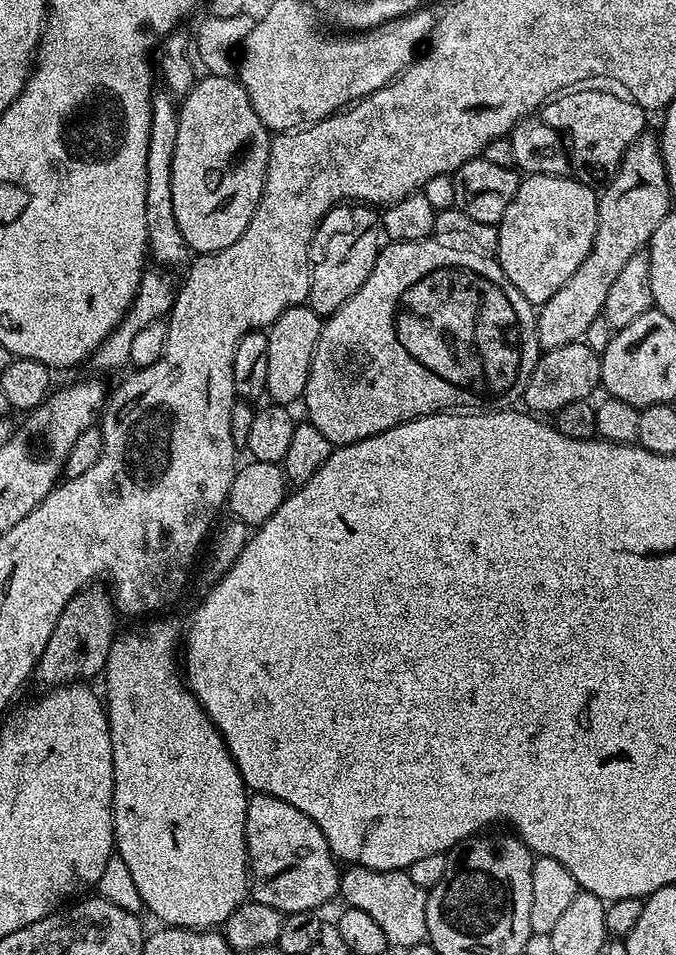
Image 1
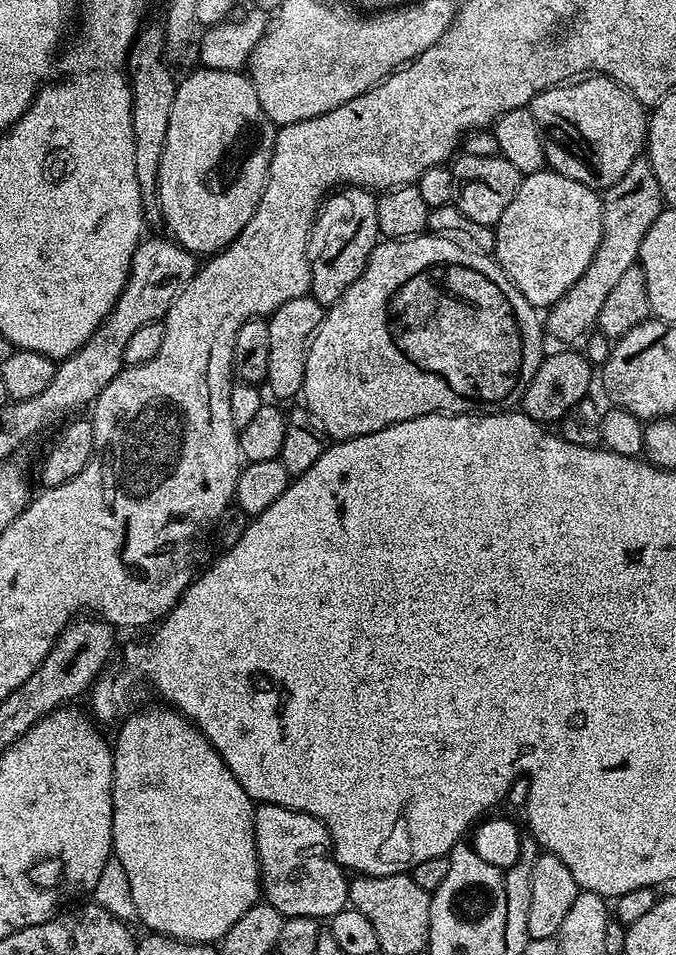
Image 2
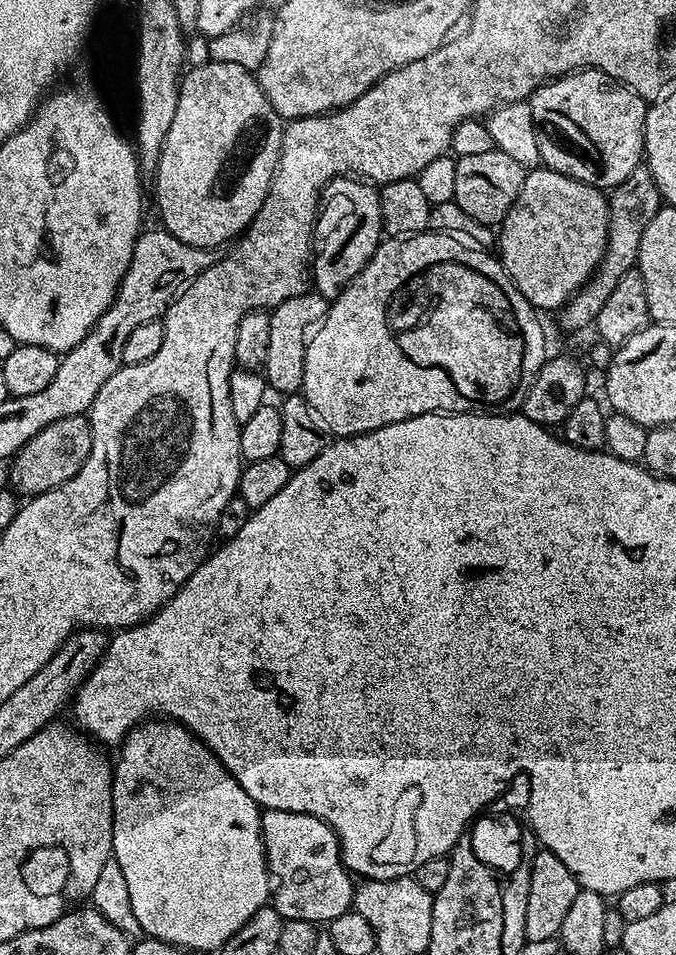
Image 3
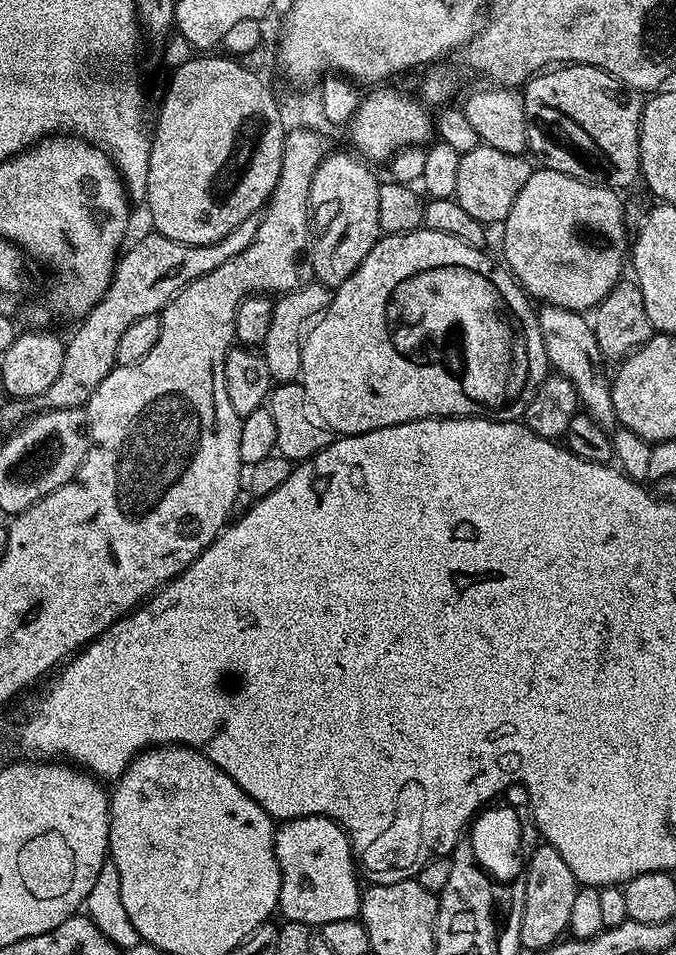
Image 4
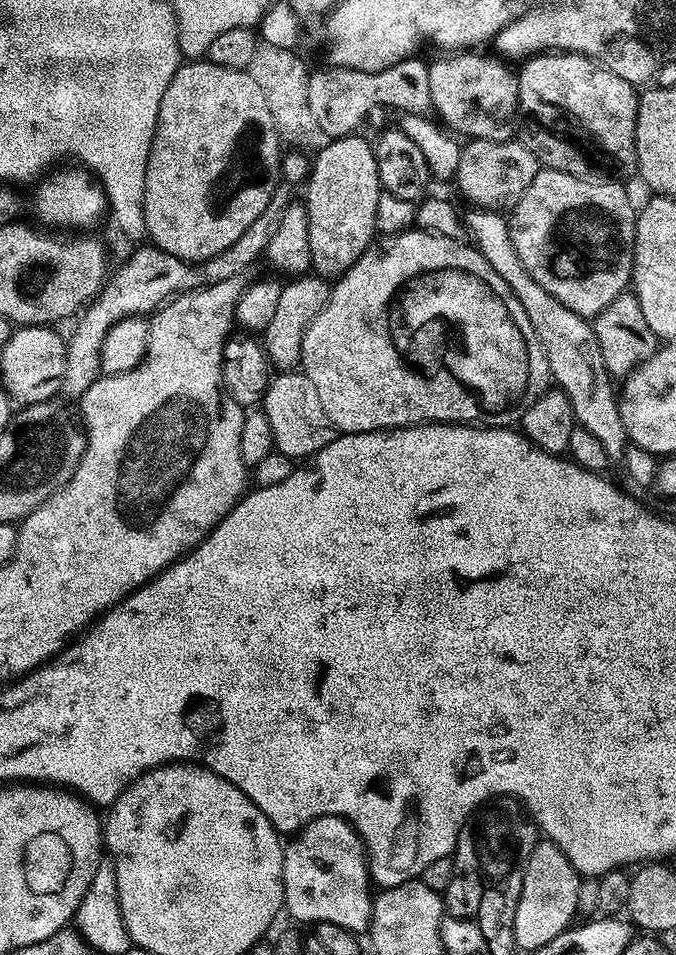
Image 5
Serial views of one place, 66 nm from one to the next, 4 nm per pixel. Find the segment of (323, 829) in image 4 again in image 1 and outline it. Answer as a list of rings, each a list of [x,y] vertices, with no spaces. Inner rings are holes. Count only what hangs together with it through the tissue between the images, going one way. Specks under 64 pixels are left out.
[[[267,794],[249,795],[246,810],[246,846],[251,899],[262,902],[266,906],[274,906],[274,910],[285,914],[316,912],[327,900],[337,899],[342,872],[330,846],[315,822],[306,814],[302,814],[302,810],[290,806],[290,802],[282,802]]]

